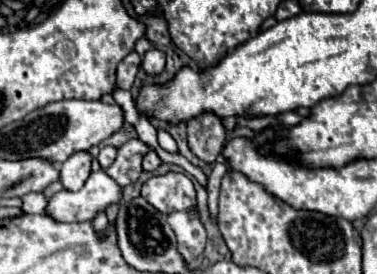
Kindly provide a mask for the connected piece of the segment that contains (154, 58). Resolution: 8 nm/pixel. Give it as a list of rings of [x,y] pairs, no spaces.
[[[150,48],[146,54],[144,54],[144,60],[142,60],[142,68],[148,72],[148,74],[160,74],[166,66],[166,54],[158,48]]]

